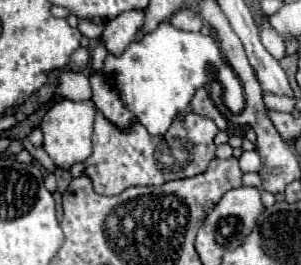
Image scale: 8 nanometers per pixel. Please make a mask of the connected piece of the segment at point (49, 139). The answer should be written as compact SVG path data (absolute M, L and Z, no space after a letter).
M63 99L55 103L45 117L41 119L41 131L43 131L43 149L53 159L53 163L61 169L71 169L73 163L85 161L93 149L91 149L91 133L93 133L93 117L95 117L95 103L89 101L69 101Z

